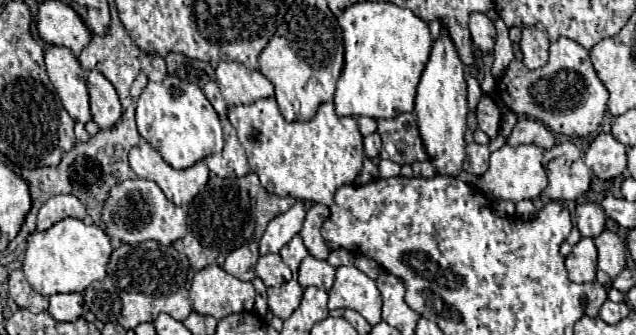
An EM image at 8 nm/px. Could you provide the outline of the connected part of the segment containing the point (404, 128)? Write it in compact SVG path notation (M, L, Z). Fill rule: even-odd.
M401 113L393 119L379 119L377 123L377 131L383 139L383 149L379 153L381 159L391 159L399 165L429 159L419 137L415 113Z

